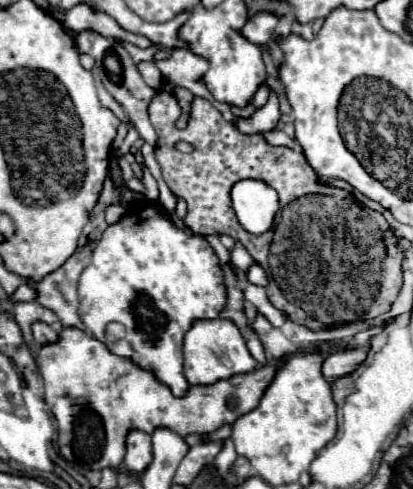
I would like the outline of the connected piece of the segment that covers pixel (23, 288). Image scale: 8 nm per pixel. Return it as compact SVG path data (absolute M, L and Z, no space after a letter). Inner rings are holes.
M19 285L17 291L13 295L9 295L13 301L33 301L35 299L35 291L29 285Z

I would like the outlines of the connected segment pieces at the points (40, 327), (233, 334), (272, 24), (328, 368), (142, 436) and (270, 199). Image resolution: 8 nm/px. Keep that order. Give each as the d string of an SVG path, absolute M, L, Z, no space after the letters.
M35 323L33 325L33 337L39 345L47 345L47 343L55 343L55 339L59 339L59 331L51 325L45 323Z
M197 319L185 333L183 343L183 367L189 385L211 385L221 379L229 379L237 373L251 373L257 369L257 361L247 349L247 341L239 327L231 319Z
M271 13L253 15L253 17L249 17L249 21L243 29L243 35L255 45L265 45L273 37L273 31L275 31L277 23L279 23L277 17L271 15Z
M351 349L351 351L337 351L331 353L325 361L323 361L323 375L327 381L333 381L345 373L351 373L363 359L365 359L365 351L361 349Z
M129 431L127 439L125 439L125 467L129 467L131 471L139 471L143 473L147 469L147 465L151 463L153 455L151 455L151 435L145 431Z
M243 179L233 185L231 191L233 209L239 223L253 235L261 235L271 229L275 213L279 209L277 191L263 181Z

